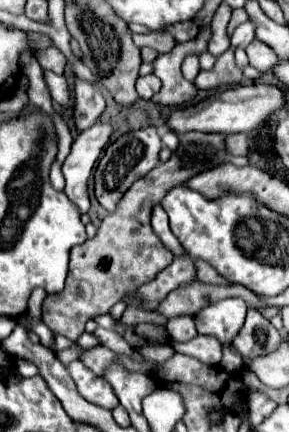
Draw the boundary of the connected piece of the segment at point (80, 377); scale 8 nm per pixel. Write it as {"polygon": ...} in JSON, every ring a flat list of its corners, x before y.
{"polygon":[[74,361,68,365,68,371,72,375,72,379,76,381,78,385,78,393,94,403,94,405,100,405,104,409,114,409,120,401,112,389,112,385,108,385,106,379,102,377,96,377,82,361]]}

